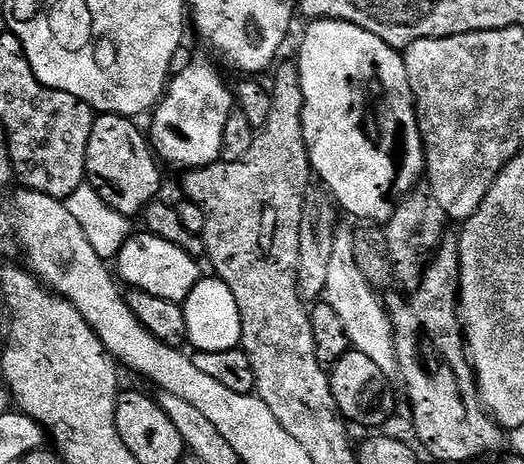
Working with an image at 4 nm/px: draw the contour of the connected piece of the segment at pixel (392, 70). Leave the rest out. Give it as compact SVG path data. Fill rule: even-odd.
M322 17L312 20L312 22L308 24L308 26L309 28L306 29L305 36L303 36L301 39L301 52L299 52L297 56L295 56L295 62L297 64L297 72L299 72L301 75L301 88L303 89L303 109L301 113L301 125L303 127L303 137L305 138L305 144L307 145L307 153L309 154L309 166L311 168L312 174L316 176L316 178L318 175L318 177L321 178L323 182L325 182L325 184L323 184L324 190L328 192L328 194L331 196L332 202L336 204L338 208L340 208L339 206L341 206L347 214L354 215L355 218L361 219L357 221L364 221L369 225L384 225L389 222L389 218L391 218L391 216L395 213L395 209L397 208L398 203L400 203L401 200L404 199L410 191L414 190L414 188L416 188L418 184L420 184L417 183L420 181L420 179L422 182L423 176L425 175L425 146L421 143L421 134L419 133L419 125L417 124L417 108L413 101L413 94L411 93L411 89L409 88L409 78L407 77L407 69L405 68L405 56L400 50L398 50L398 48L387 45L382 39L375 37L375 33L367 33L359 25L348 23L347 21L343 21L342 19L330 19L328 17Z

